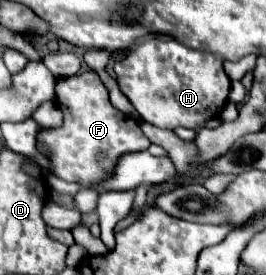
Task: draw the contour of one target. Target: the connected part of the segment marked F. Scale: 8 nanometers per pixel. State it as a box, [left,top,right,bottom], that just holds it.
[37,71,149,187]

